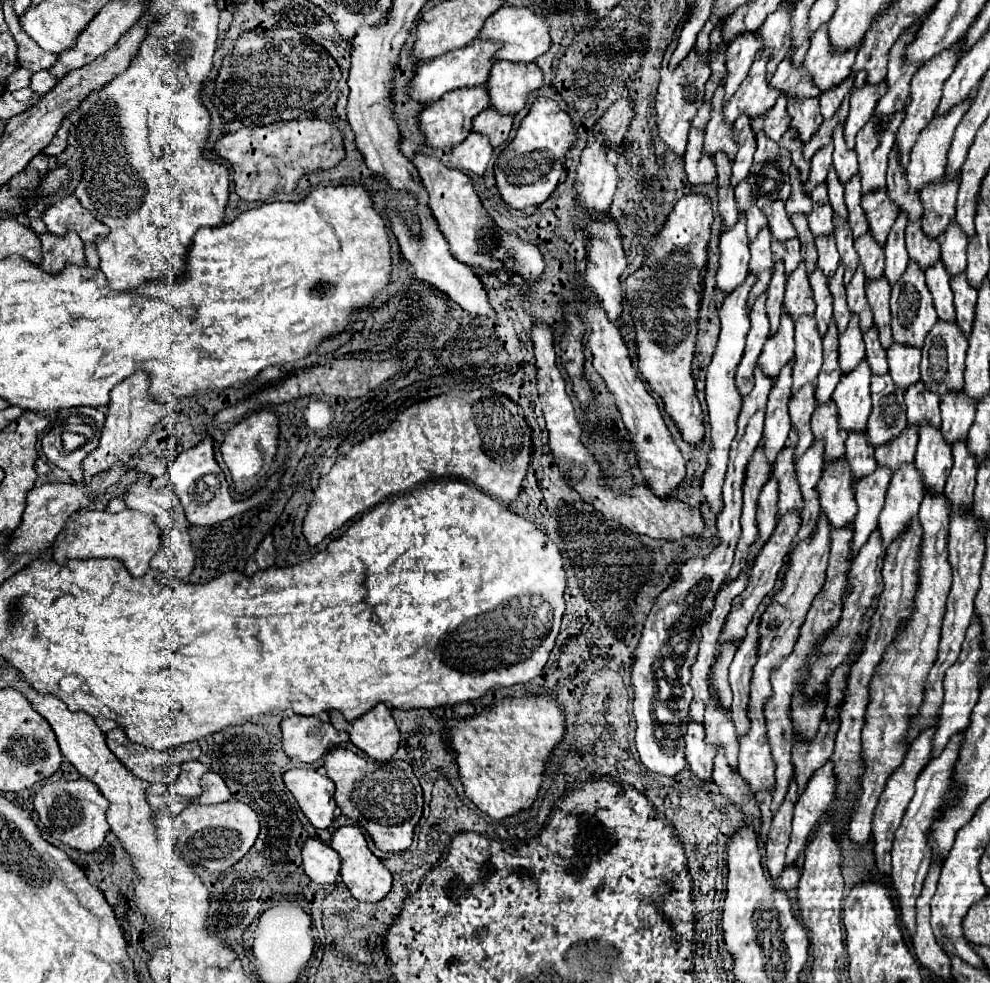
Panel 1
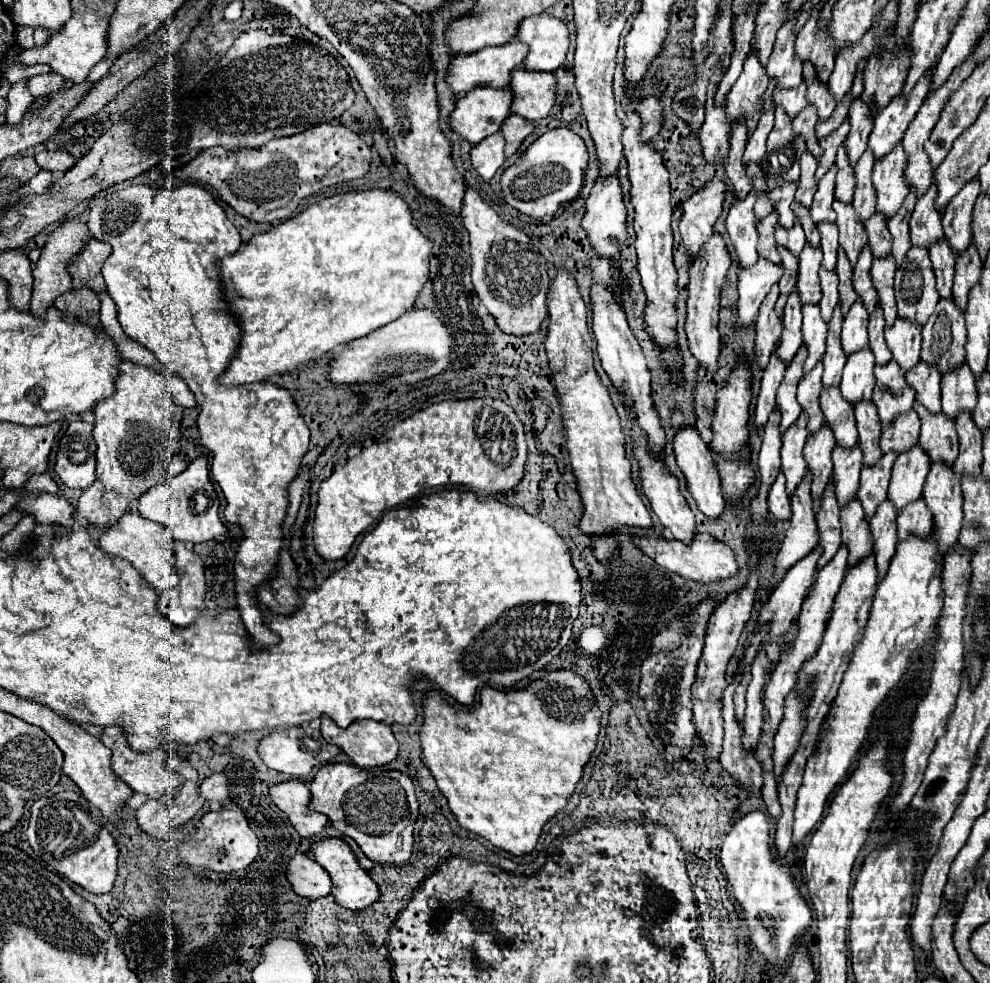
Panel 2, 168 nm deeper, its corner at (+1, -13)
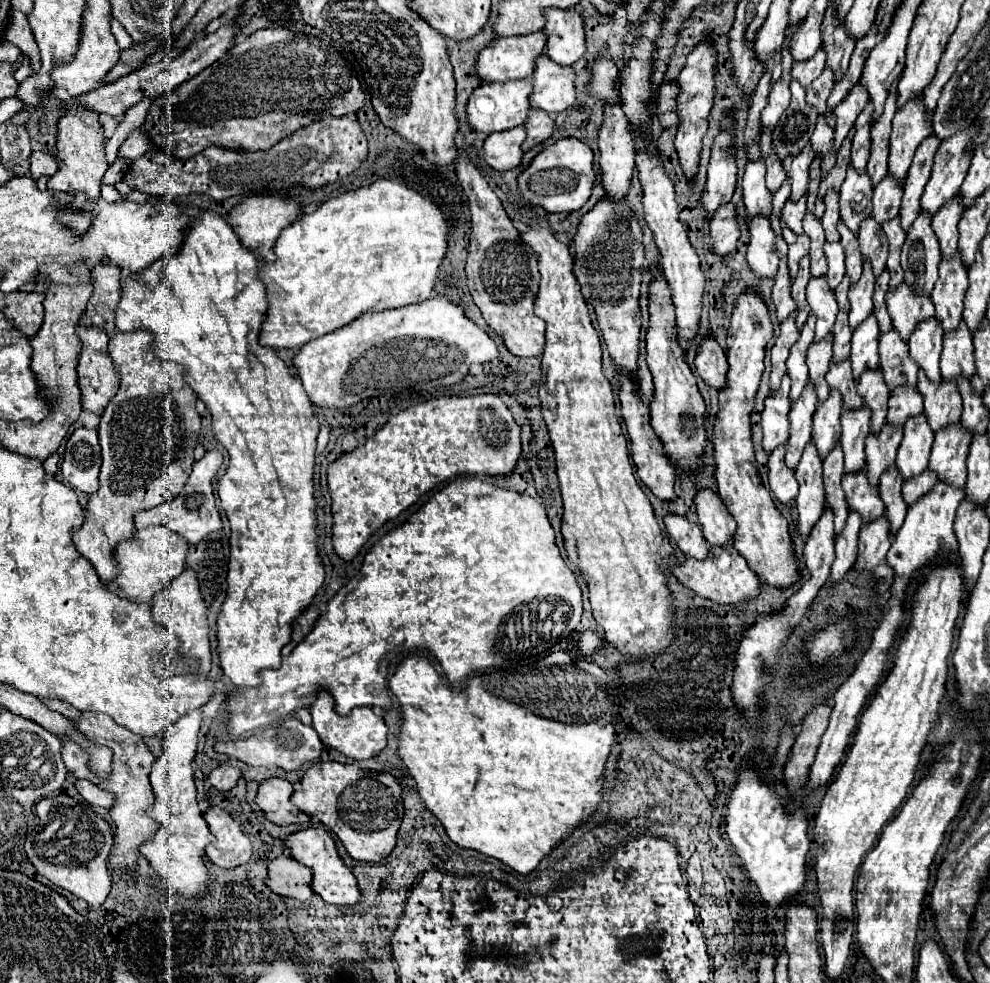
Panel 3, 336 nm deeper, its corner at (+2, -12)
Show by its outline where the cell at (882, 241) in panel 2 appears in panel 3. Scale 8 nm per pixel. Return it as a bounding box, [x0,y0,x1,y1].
[873,173,903,223]

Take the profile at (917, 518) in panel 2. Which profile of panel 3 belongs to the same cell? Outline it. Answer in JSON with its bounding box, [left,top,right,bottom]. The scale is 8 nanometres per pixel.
[903,469,937,505]

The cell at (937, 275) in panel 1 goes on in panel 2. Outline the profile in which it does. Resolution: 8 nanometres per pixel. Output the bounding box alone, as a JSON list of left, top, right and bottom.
[930,240,956,300]

